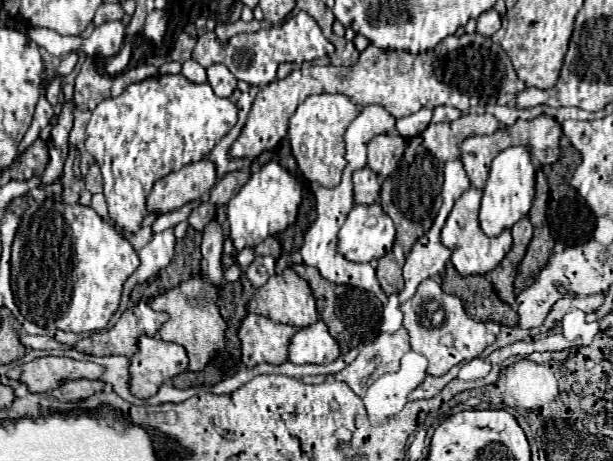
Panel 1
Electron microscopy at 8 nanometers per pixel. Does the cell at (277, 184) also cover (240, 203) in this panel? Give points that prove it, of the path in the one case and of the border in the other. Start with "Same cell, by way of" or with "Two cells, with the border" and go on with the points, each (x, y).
Same cell, by way of (259, 197)

